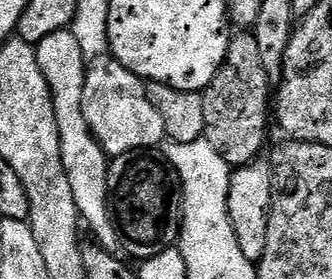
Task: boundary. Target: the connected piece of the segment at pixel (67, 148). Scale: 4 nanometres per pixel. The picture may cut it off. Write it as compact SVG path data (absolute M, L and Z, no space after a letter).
M68 29L47 36L45 40L39 42L36 50L42 75L45 76L45 80L50 86L58 138L61 140L62 164L65 167L69 184L72 186L73 200L78 208L80 219L86 224L86 227L88 224L95 236L94 241L103 250L116 255L121 247L119 231L115 229L115 223L108 208L109 156L91 134L88 121L84 118L84 110L81 108L87 59L81 52L77 38Z

